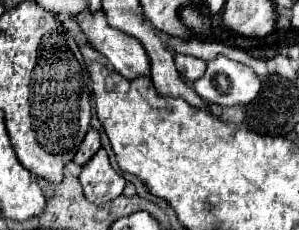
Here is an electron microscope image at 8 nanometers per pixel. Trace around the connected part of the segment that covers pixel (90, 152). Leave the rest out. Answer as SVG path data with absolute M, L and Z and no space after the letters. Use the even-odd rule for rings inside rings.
M90 128L90 130L86 132L86 138L84 138L82 146L78 148L78 152L76 152L76 156L74 156L74 162L76 162L78 166L84 166L98 150L100 150L100 134L98 134L98 130Z

